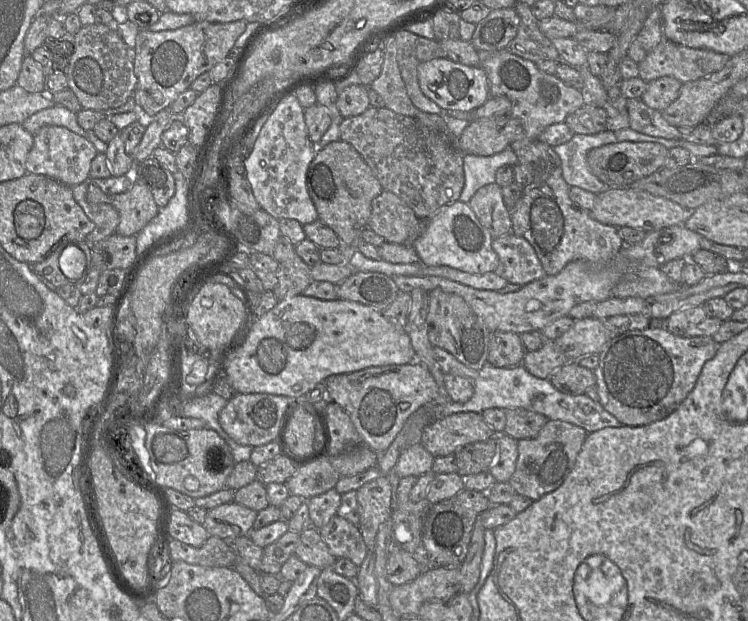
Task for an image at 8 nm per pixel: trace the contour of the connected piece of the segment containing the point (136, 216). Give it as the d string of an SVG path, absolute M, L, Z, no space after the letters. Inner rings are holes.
M134 183L128 191L113 195L90 185L86 192L86 200L91 204L112 205L120 217L115 233L122 236L136 236L159 210L151 191L142 183Z

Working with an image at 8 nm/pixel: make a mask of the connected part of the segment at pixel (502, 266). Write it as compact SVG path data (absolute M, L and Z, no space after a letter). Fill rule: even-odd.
M509 233L494 238L492 248L498 256L494 272L508 283L522 287L546 276L535 249L524 238Z

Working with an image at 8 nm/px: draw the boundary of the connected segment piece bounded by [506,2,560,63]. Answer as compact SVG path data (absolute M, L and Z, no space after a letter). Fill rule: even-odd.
M516 2L513 7L520 18L515 38L506 50L534 63L543 60L555 60L560 63L560 56L552 42L540 31L538 20L530 6Z

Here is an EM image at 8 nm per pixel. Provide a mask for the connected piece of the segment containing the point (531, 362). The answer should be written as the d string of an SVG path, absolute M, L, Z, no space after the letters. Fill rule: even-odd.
M545 341L539 350L525 353L522 366L533 376L548 379L553 372L569 361L553 341Z

